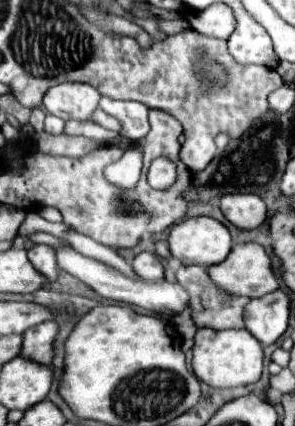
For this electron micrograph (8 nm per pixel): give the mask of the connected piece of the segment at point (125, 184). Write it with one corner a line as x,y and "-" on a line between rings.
115,137
113,141
109,141
109,145
123,149
123,157
107,165
103,175
113,187
129,191
135,187
141,175
141,145
139,141
127,141
127,137

